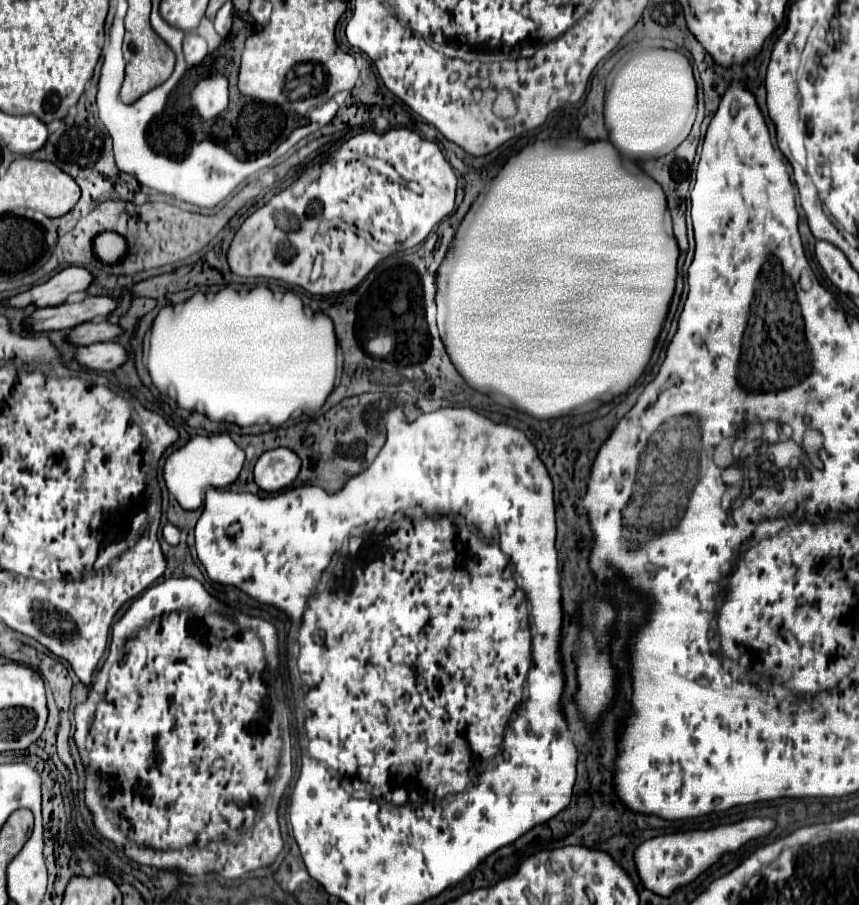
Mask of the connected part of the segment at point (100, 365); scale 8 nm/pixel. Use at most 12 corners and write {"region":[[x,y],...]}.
{"region":[[116,342],[78,348],[74,360],[96,372],[126,362]]}

